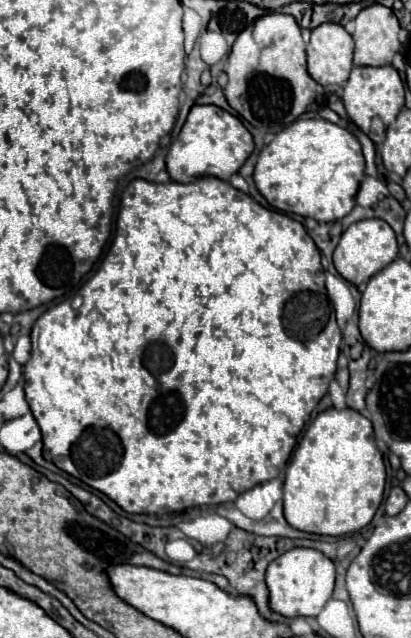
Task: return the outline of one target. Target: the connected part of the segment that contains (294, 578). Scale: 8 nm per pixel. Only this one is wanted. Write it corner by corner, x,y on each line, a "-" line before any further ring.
292,548
272,560
266,570
266,586
270,592
268,604
282,616
316,616
326,606
334,592
334,562
314,548

